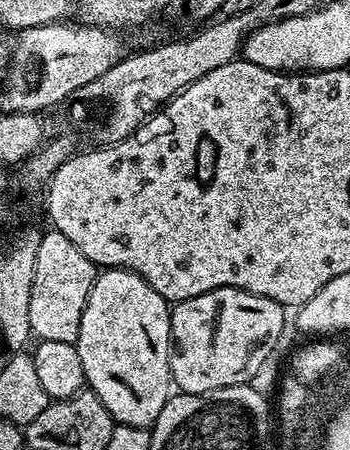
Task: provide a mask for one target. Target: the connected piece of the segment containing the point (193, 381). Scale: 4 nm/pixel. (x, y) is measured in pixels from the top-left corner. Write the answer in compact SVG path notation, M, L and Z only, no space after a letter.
M234 287L211 289L207 293L199 293L199 297L172 304L169 313L169 373L172 386L186 395L202 395L240 383L252 384L253 378L272 357L273 350L285 331L285 315L286 308L280 303Z

